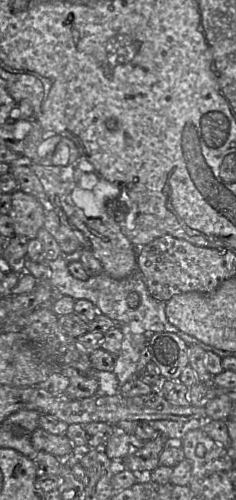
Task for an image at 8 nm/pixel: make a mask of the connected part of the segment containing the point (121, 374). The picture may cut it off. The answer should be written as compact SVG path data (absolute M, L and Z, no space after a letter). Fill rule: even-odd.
M137 321L118 326L123 333L123 340L113 372L120 386L123 386L129 380L138 377L137 363L140 360L141 350L147 346L148 333Z

